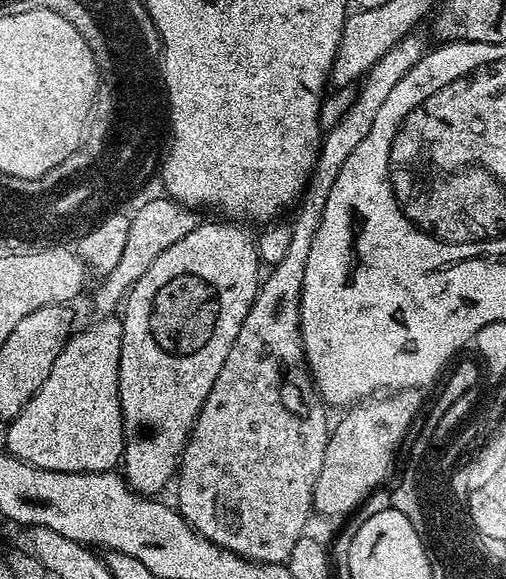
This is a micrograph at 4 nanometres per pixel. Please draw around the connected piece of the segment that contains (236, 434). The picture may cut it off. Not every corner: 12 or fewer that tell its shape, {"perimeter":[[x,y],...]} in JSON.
{"perimeter":[[414,32],[323,134],[289,243],[231,344],[175,475],[177,513],[284,563],[331,421],[301,293],[327,196]]}

